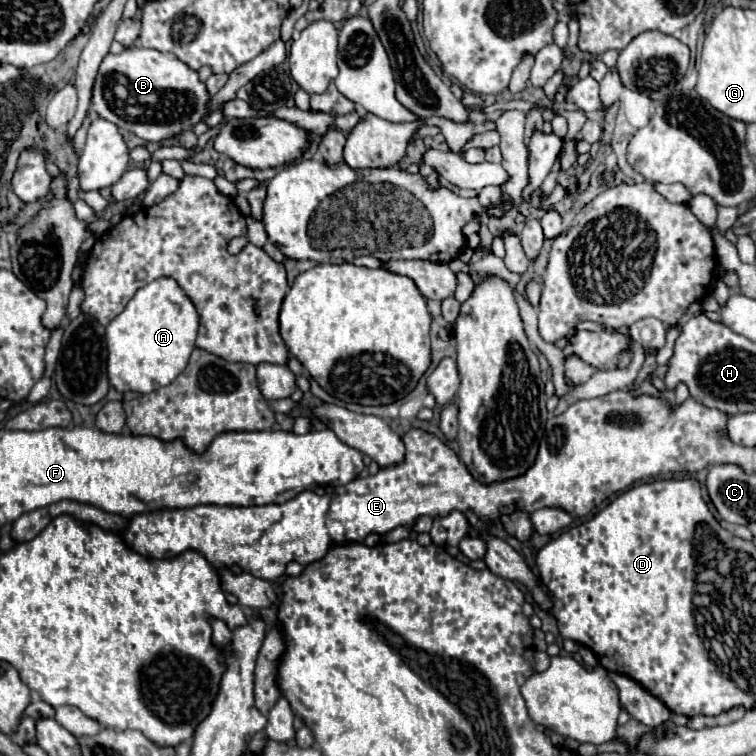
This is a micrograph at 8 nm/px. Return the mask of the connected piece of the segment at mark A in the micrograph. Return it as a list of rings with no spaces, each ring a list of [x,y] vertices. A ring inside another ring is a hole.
[[[162,276],[146,286],[142,286],[134,298],[128,302],[126,310],[118,314],[108,326],[106,326],[106,342],[108,342],[108,380],[118,392],[136,390],[142,394],[148,394],[152,390],[158,390],[162,386],[168,386],[188,364],[188,358],[192,350],[196,348],[196,334],[198,334],[198,322],[200,316],[196,314],[196,306],[192,306],[192,300],[184,290],[180,290],[180,284],[174,278]]]

